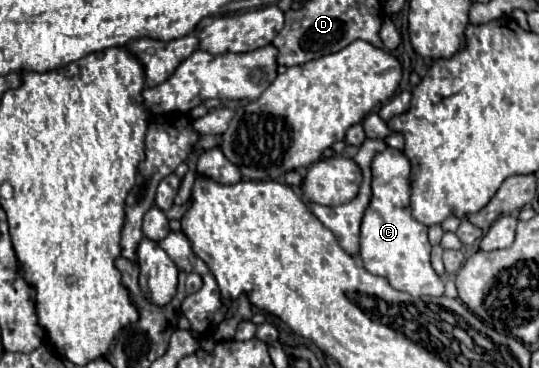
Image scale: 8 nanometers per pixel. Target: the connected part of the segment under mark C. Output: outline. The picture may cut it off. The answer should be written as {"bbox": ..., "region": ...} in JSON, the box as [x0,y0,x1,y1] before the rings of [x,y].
{"bbox":[360,148,444,296],"region":[[[386,148],[372,160],[372,200],[362,218],[360,258],[368,272],[384,276],[396,290],[412,296],[444,296],[444,278],[430,264],[428,228],[410,214],[410,162],[396,148]]]}

